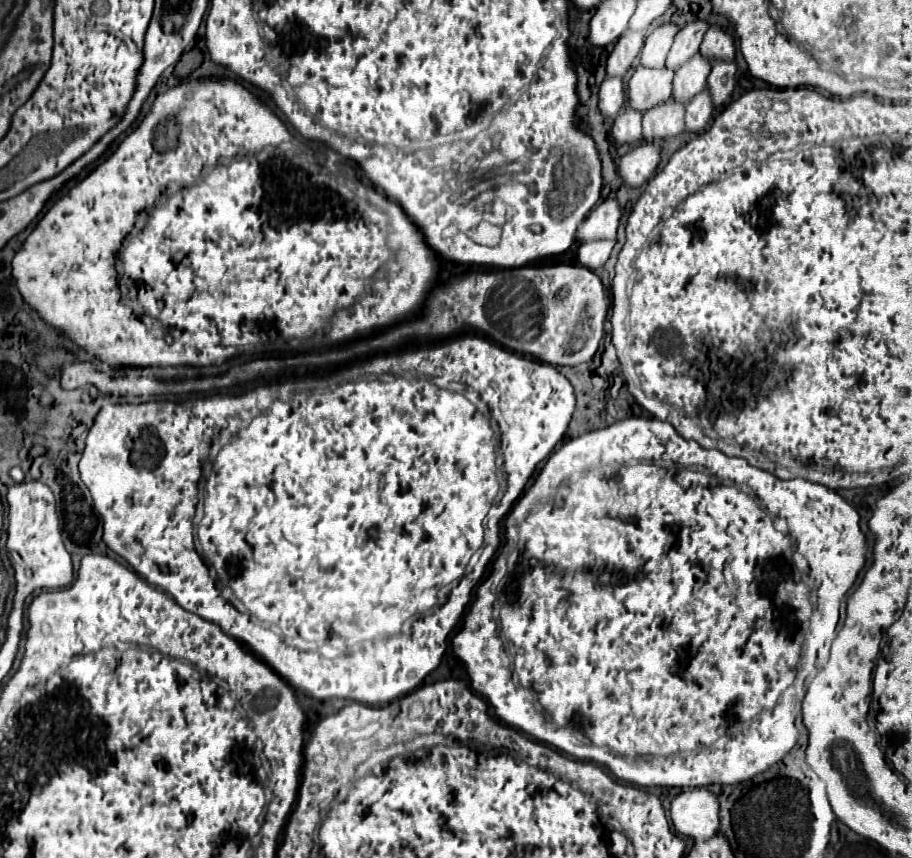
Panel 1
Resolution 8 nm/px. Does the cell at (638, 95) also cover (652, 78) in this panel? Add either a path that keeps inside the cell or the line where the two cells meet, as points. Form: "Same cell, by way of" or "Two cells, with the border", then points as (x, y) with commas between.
Same cell, by way of (642, 83)

